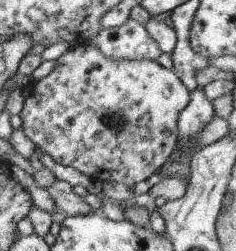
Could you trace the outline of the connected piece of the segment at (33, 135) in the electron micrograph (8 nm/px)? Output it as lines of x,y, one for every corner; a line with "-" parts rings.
93,42
77,45
76,47
70,48
63,57
57,58
54,63
55,67
53,72
46,78
34,82
33,88
29,90
29,96
25,99
20,99
19,116
23,120
21,130
35,147
47,160
52,160
56,164
62,166
69,166
87,174
88,178
99,178
99,172
113,172
113,180
117,182
123,182
128,186
133,186
142,181
147,181
155,172
160,170
169,159
169,156
173,154
174,150
177,150
175,144
177,144
177,122
179,121
179,114
187,107
190,102
190,92
185,87
185,84
174,74
172,69
167,69
158,64
153,60
114,60
103,56
99,52
99,48
95,46

